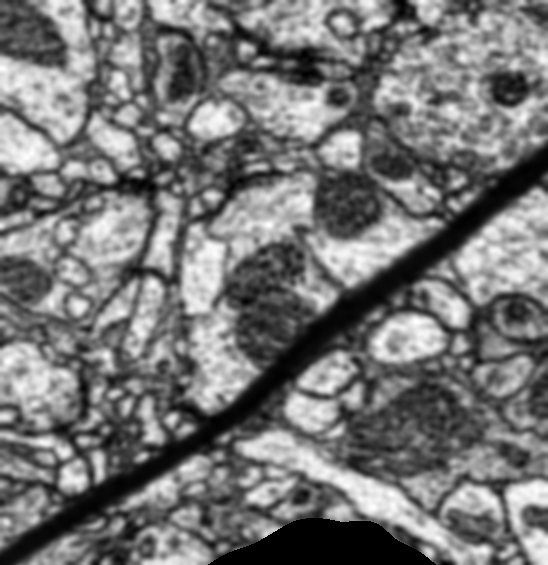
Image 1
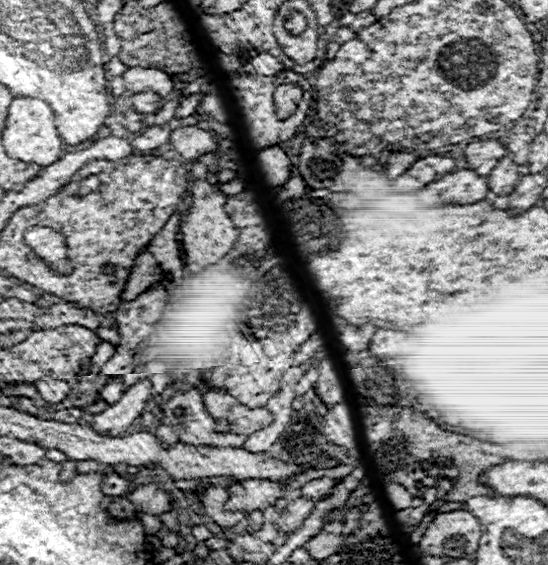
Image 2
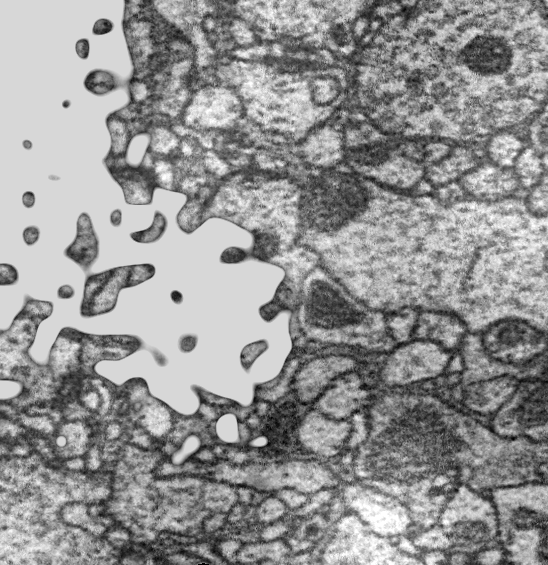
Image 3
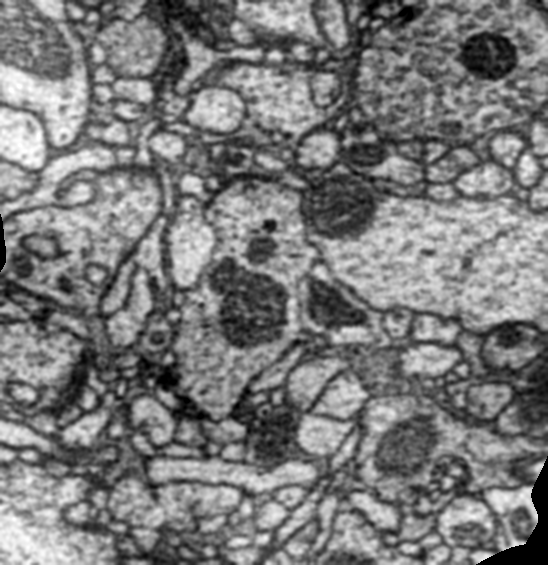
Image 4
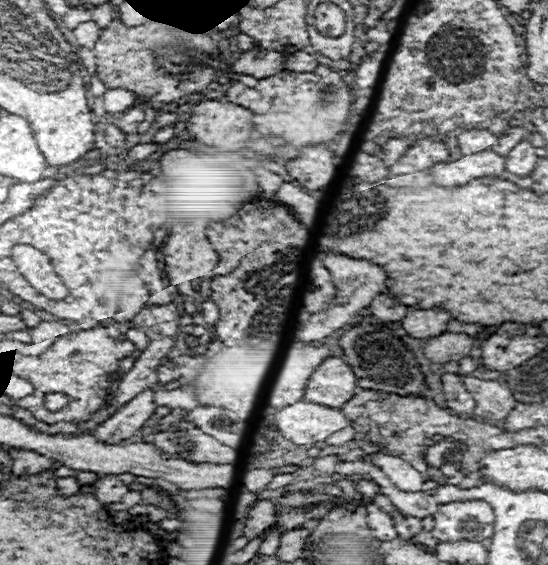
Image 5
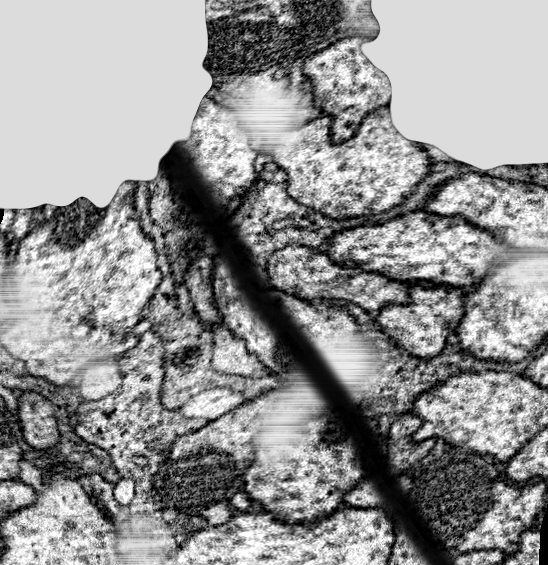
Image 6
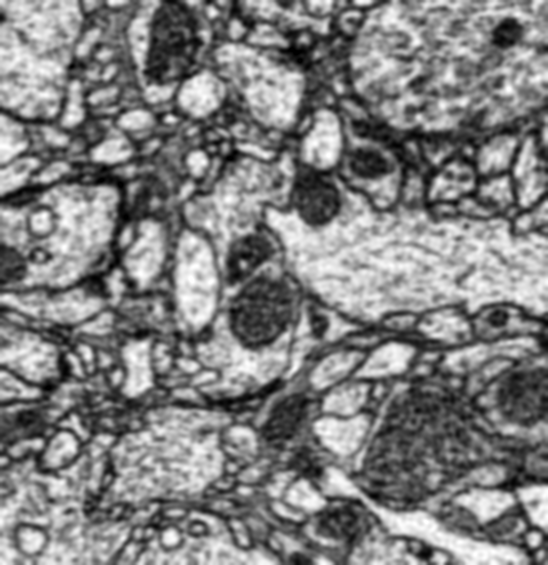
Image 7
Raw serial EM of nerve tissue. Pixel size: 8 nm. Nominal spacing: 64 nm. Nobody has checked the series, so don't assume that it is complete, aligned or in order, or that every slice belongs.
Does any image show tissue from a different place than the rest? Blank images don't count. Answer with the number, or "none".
6

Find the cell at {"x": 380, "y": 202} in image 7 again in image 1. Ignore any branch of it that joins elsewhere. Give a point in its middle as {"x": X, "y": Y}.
{"x": 389, "y": 166}

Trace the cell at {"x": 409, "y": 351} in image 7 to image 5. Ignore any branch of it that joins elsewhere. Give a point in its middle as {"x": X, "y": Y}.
{"x": 448, "y": 348}

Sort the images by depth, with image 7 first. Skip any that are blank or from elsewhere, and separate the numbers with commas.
7, 1, 3, 4, 2, 5

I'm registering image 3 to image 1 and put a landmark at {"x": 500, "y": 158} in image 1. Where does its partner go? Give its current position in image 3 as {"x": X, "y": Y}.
{"x": 481, "y": 122}

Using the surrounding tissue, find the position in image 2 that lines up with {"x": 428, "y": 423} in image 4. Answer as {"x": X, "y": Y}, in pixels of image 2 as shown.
{"x": 418, "y": 430}

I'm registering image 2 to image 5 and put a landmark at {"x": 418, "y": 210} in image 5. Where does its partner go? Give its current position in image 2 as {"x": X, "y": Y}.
{"x": 390, "y": 235}

